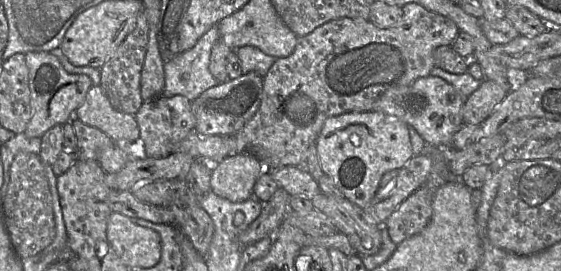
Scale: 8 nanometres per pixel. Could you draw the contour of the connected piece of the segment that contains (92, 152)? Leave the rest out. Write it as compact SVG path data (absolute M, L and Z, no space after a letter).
M76 117L70 121L77 137L77 158L82 161L96 160L100 150L112 146L115 142L96 127L89 126Z

